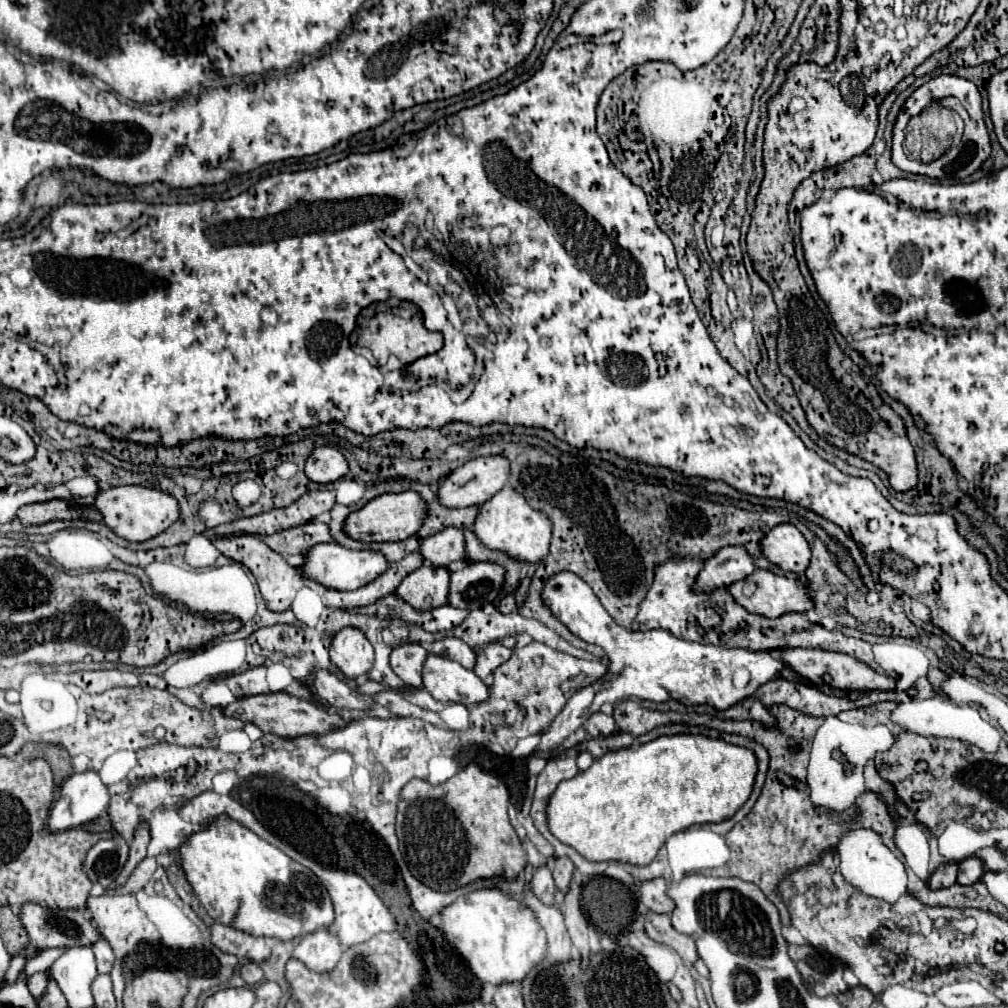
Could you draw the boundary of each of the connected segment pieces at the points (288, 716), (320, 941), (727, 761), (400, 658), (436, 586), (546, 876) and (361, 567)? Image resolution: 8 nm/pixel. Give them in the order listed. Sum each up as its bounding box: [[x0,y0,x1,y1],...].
[[222,692,346,736],[294,930,342,974],[546,734,756,866],[390,644,426,688],[396,566,450,610],[532,866,556,906],[300,542,388,590]]

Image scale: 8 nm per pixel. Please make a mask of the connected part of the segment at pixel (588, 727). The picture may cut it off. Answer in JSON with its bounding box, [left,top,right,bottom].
[584,712,616,738]

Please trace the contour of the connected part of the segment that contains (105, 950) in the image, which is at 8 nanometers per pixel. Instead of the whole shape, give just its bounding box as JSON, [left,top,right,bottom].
[92,938,116,974]

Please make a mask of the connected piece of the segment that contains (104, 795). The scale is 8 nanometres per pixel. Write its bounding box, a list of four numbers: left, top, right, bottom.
[48,772,110,832]

